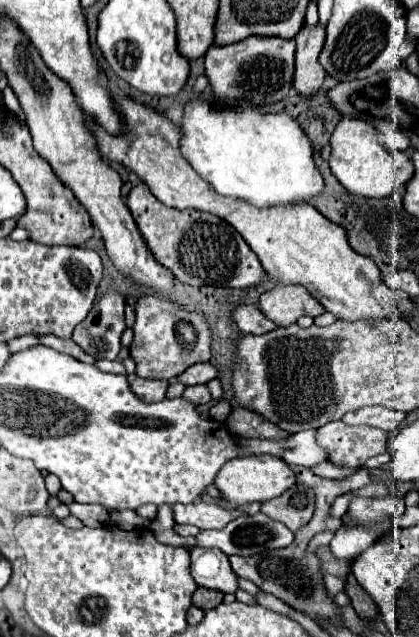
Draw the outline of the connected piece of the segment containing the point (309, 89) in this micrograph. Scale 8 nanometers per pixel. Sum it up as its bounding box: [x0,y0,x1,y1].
[293,26,325,98]

